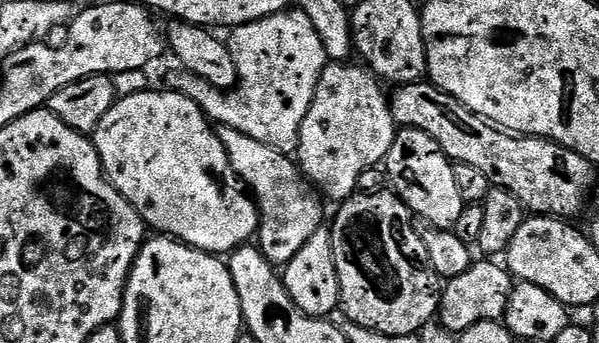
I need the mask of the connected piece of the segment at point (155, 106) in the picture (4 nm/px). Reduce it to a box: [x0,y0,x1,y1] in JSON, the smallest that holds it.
[91,93,258,255]

